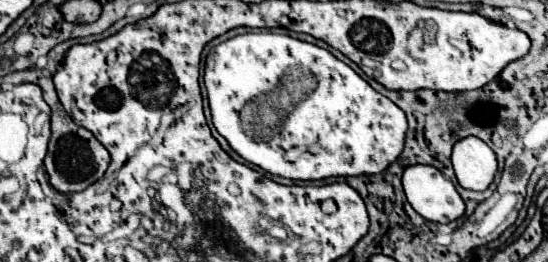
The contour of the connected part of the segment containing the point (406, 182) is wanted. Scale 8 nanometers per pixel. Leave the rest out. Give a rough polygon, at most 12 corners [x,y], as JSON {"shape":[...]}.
{"shape":[[407,166],[409,204],[447,224],[465,212],[459,192],[437,168]]}

